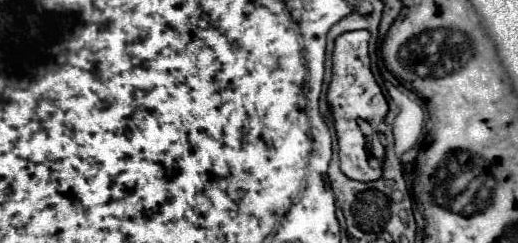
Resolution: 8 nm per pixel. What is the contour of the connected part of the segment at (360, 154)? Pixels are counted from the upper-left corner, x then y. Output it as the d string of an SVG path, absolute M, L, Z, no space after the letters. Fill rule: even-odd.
M349 31L337 37L335 51L333 51L333 81L327 91L329 105L333 109L335 117L335 131L339 137L339 159L341 159L341 171L355 181L375 181L381 179L383 173L383 159L385 149L379 143L379 137L371 137L371 153L365 149L365 137L357 125L357 119L365 121L383 121L387 115L387 99L381 93L381 87L377 85L373 73L371 73L371 61L367 53L369 43L369 31ZM369 155L375 157L375 165L369 165Z

